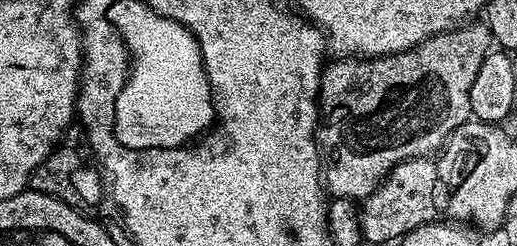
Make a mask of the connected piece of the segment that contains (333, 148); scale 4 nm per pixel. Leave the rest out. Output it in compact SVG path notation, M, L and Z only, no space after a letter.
M470 21L453 31L429 35L424 42L395 55L380 55L376 59L338 57L330 61L334 63L327 62L318 87L320 126L316 132L325 190L336 199L361 201L382 184L396 164L437 152L446 138L471 118L469 93L481 62L491 50L490 30L485 22Z

